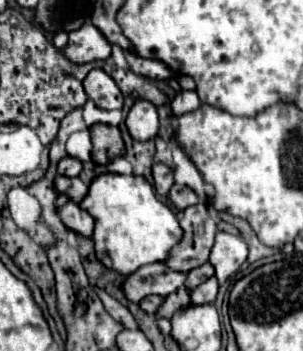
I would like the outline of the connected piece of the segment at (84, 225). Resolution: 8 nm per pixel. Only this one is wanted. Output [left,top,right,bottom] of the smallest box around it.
[60,200,94,236]

